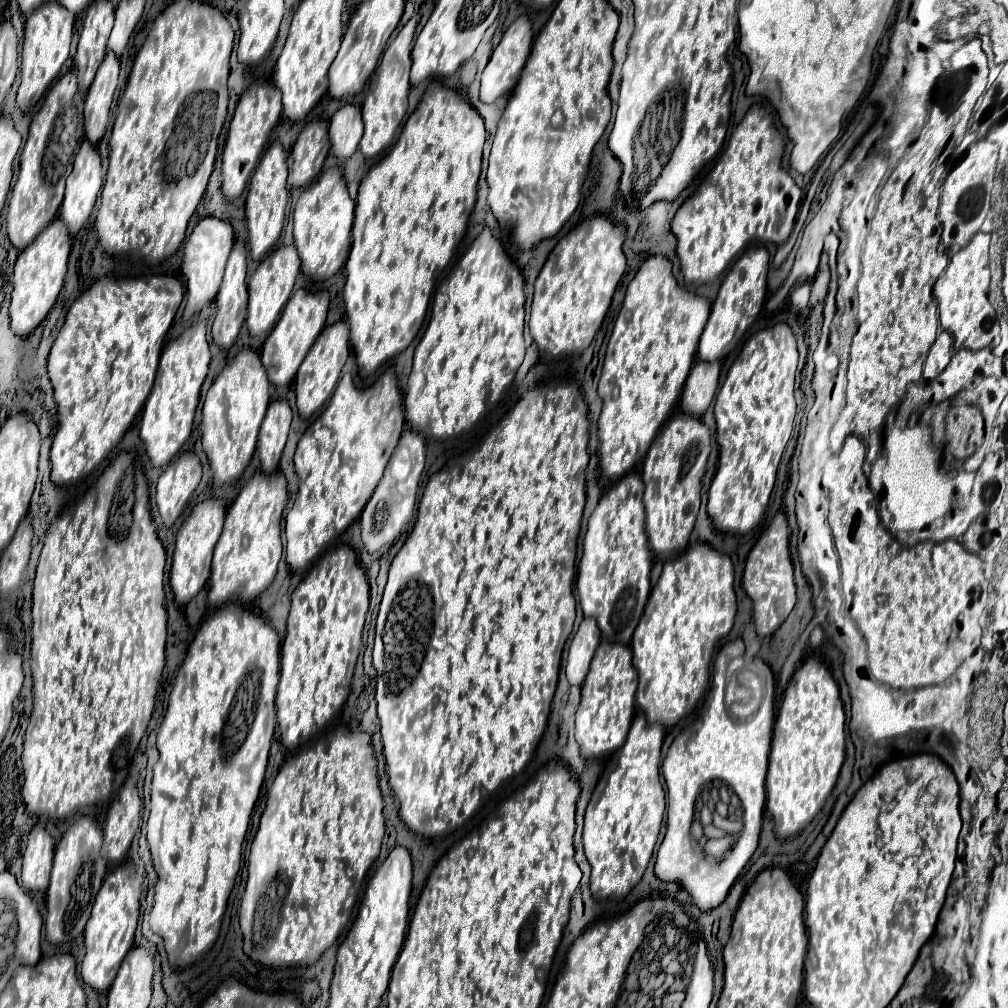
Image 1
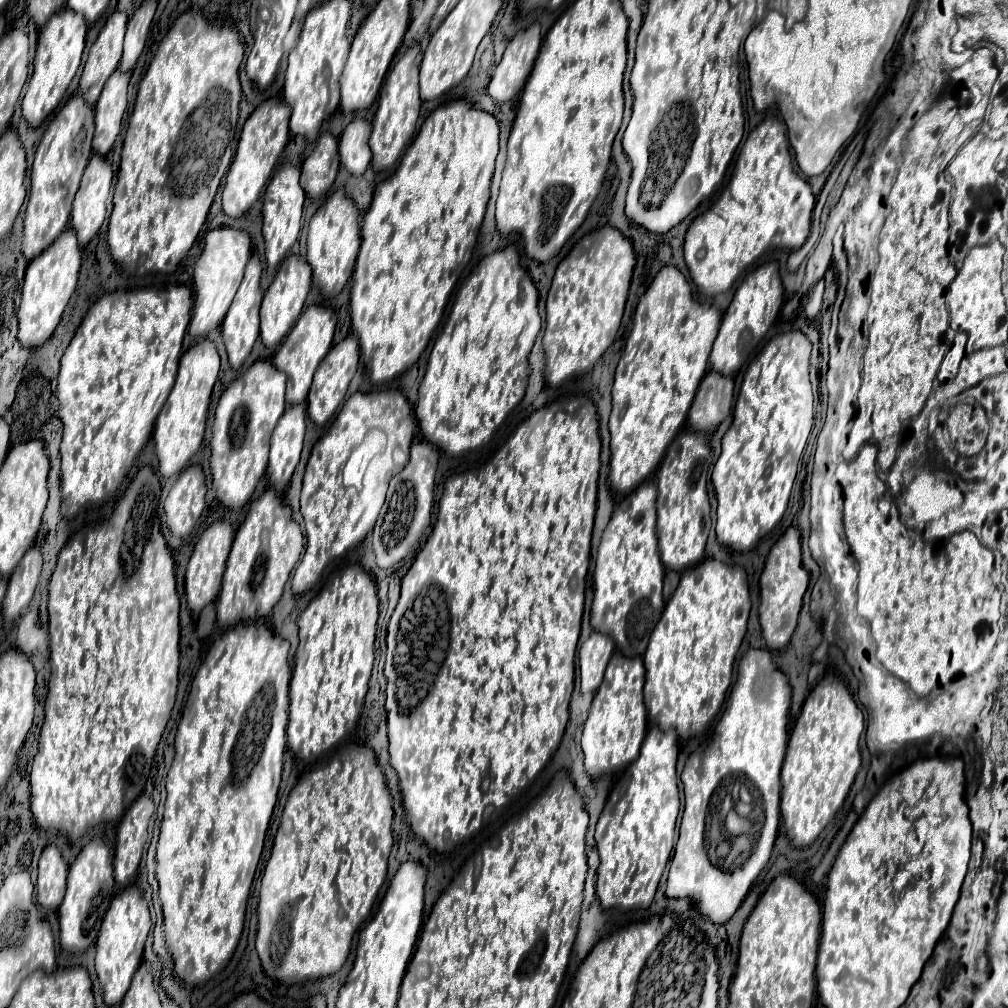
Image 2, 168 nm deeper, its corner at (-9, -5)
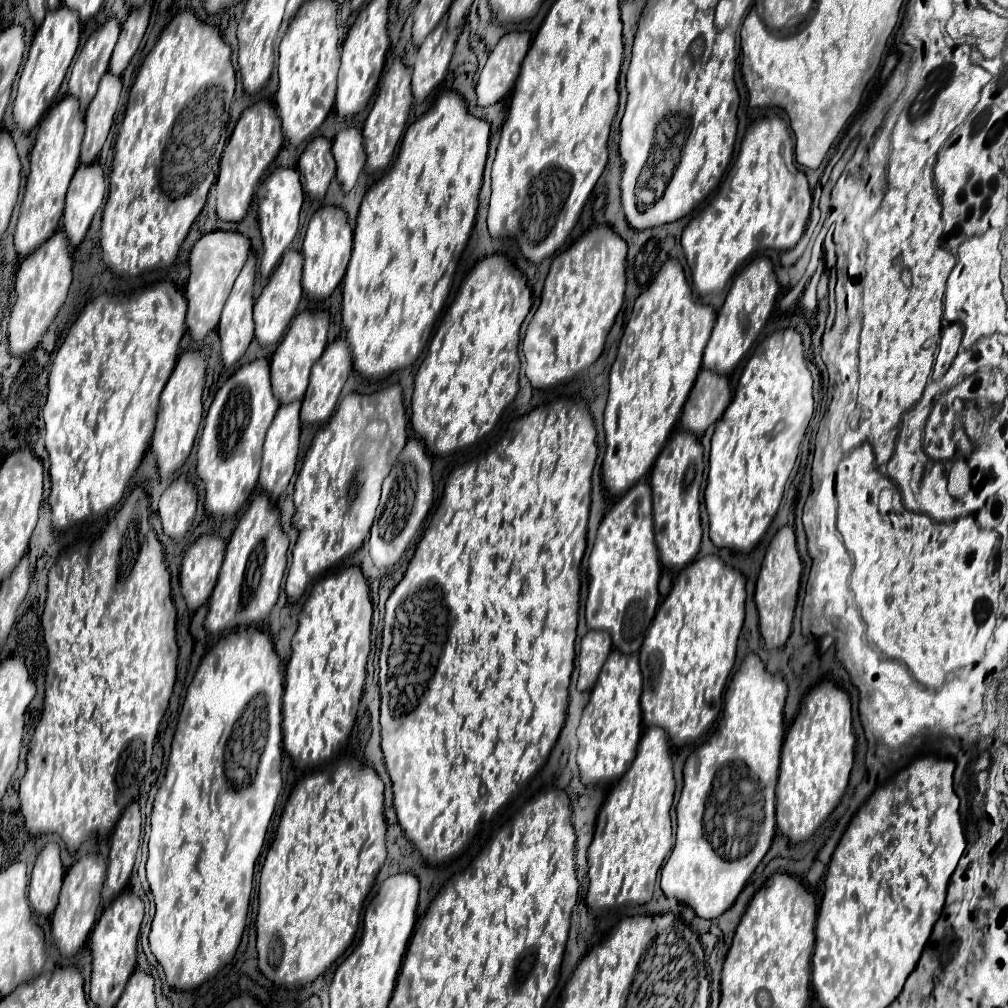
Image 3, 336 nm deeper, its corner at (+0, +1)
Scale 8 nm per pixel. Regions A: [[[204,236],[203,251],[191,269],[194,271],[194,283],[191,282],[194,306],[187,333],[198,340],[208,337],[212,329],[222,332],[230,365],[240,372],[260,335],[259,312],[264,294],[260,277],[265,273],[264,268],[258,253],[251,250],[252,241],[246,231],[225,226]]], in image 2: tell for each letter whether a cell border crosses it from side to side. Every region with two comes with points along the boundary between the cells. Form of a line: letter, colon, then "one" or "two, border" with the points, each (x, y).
A: two, border (252, 252), (245, 264), (240, 284), (229, 304), (219, 330)

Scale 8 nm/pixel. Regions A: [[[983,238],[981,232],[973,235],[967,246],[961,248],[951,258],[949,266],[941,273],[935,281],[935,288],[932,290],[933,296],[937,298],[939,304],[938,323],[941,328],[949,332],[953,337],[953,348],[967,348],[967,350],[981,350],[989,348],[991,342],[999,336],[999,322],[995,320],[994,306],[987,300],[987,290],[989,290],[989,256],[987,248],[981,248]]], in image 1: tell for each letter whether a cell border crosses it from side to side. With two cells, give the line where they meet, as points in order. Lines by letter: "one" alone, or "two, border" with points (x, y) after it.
A: one

